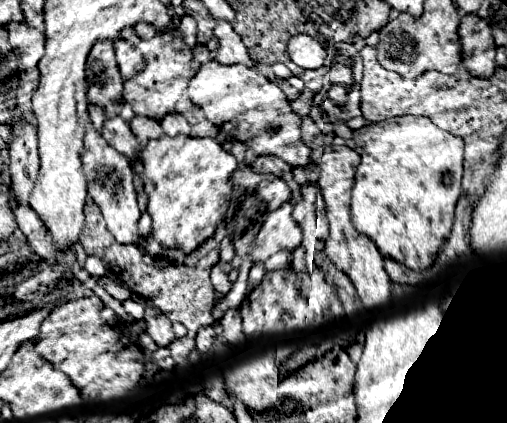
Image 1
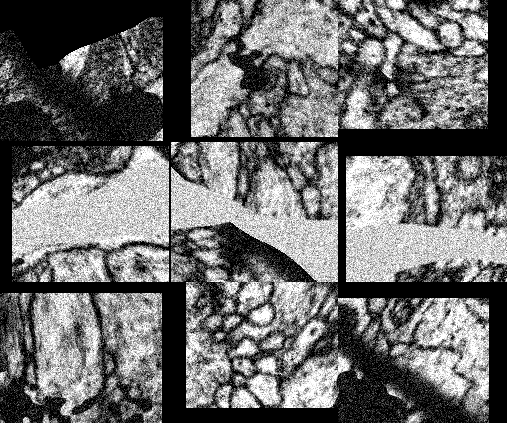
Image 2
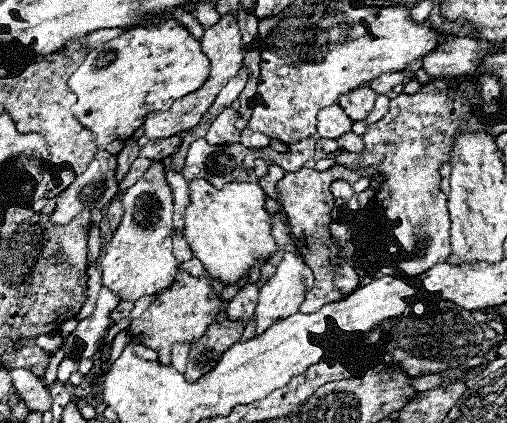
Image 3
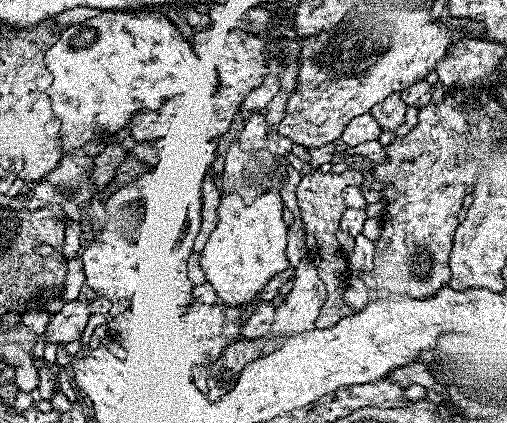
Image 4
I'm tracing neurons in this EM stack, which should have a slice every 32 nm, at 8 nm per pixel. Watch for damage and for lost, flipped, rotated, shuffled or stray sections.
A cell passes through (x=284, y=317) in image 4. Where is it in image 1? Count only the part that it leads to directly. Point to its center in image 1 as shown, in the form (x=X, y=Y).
(x=109, y=183)

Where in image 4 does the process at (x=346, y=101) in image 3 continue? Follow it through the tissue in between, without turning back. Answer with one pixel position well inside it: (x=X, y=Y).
(x=392, y=112)

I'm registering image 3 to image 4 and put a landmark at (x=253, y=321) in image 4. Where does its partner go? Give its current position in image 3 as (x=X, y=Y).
(x=238, y=297)

